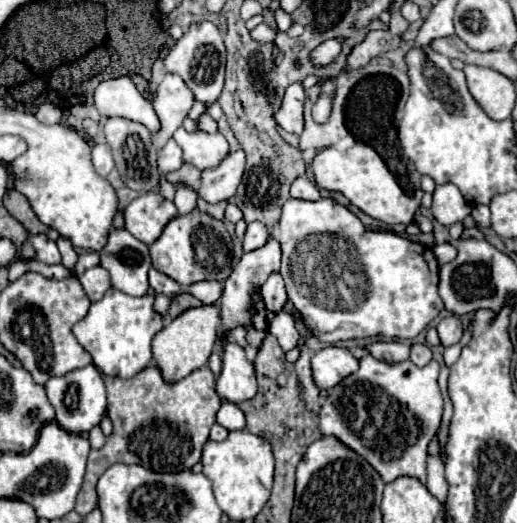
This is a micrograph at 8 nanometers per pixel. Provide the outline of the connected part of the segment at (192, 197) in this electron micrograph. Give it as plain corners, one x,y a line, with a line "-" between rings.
179,182
175,190
175,198
173,198
179,214
189,214
195,208
195,200
197,200
195,190
187,182

